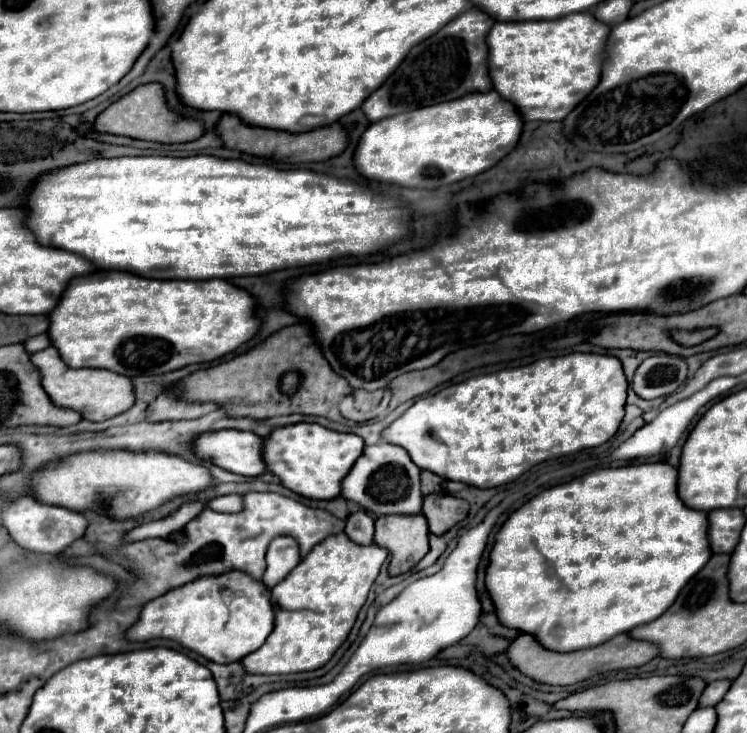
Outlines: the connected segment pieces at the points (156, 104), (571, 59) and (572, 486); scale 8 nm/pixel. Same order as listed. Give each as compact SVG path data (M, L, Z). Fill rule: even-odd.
M159 83L139 85L113 105L109 105L95 123L97 131L113 133L113 135L127 135L135 139L147 139L147 141L159 141L159 143L187 143L195 141L203 135L203 123L197 119L187 119L177 115L167 107L165 89Z
M585 11L585 13L573 13L561 19L553 19L553 21L521 21L521 23L495 23L493 29L489 31L489 75L493 77L493 89L503 97L509 99L523 115L525 121L563 121L565 115L569 115L569 111L573 111L591 91L593 87L601 81L601 67L605 63L605 43L609 37L611 25L601 23L593 13Z
M641 463L617 469L595 469L567 483L549 487L539 495L535 495L531 501L527 501L523 507L519 507L519 511L511 513L511 517L503 523L501 531L495 537L491 563L487 567L487 589L497 607L497 617L507 627L535 635L547 649L563 653L589 649L593 645L601 645L613 639L619 633L629 633L633 627L645 625L657 619L659 615L663 615L673 605L673 599L677 599L681 587L685 587L685 583L697 571L701 571L701 567L705 567L709 555L713 555L709 551L709 543L705 543L705 519L707 519L705 511L697 511L683 505L677 491L677 469L671 467L669 463Z

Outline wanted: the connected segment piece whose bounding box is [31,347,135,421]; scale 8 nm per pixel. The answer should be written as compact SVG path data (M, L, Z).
M47 347L45 351L33 353L31 359L41 371L45 391L53 399L53 403L75 409L83 413L83 417L89 421L111 419L135 405L135 387L133 381L125 375L117 375L115 371L105 369L71 369L69 365L65 365L55 347Z

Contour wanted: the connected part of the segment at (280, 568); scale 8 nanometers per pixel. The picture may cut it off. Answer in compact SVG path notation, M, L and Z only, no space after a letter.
M289 537L273 539L273 543L267 549L267 569L261 581L267 585L267 589L271 589L273 585L281 583L299 561L301 557L295 539Z

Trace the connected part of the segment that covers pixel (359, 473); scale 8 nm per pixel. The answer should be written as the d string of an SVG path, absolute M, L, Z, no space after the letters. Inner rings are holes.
M377 443L363 449L361 457L355 461L353 469L343 479L341 497L355 501L367 513L375 515L419 515L423 493L419 487L417 465L411 461L403 447L391 443ZM403 461L403 467L401 467Z

